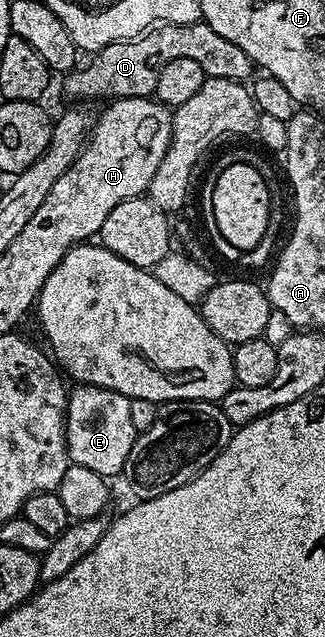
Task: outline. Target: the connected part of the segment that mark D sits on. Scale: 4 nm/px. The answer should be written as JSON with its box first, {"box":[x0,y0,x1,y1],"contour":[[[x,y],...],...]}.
{"box":[65,19,256,103],"contour":[[[199,19],[187,25],[161,24],[131,41],[108,43],[108,47],[99,49],[96,55],[89,58],[90,62],[86,66],[83,64],[65,74],[66,93],[75,97],[73,100],[78,103],[94,103],[90,101],[98,101],[101,97],[153,98],[156,79],[160,79],[164,63],[172,63],[172,59],[192,59],[200,63],[200,67],[204,67],[207,77],[223,77],[243,83],[251,80],[250,72],[255,72],[256,69],[253,59],[244,55],[244,51],[240,51],[236,43],[228,43],[224,35],[216,35],[212,27]]]}

